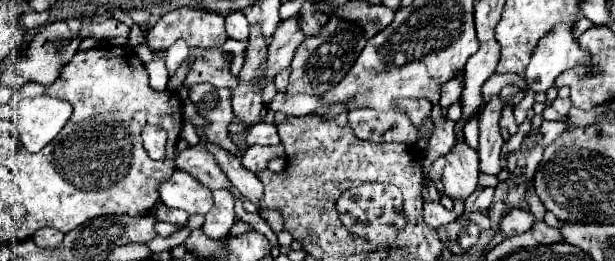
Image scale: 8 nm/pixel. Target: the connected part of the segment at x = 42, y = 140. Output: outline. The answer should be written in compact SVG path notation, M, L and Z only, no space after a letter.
M52 96L24 98L16 108L16 126L28 152L40 152L70 120L72 106Z

